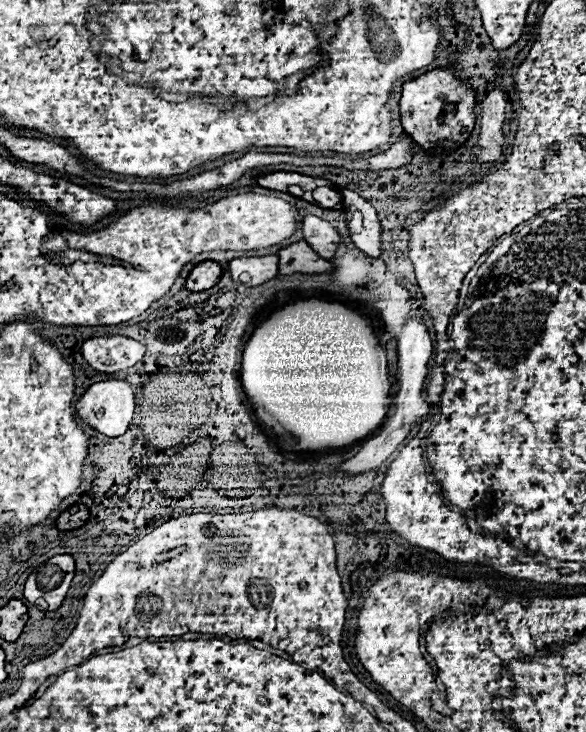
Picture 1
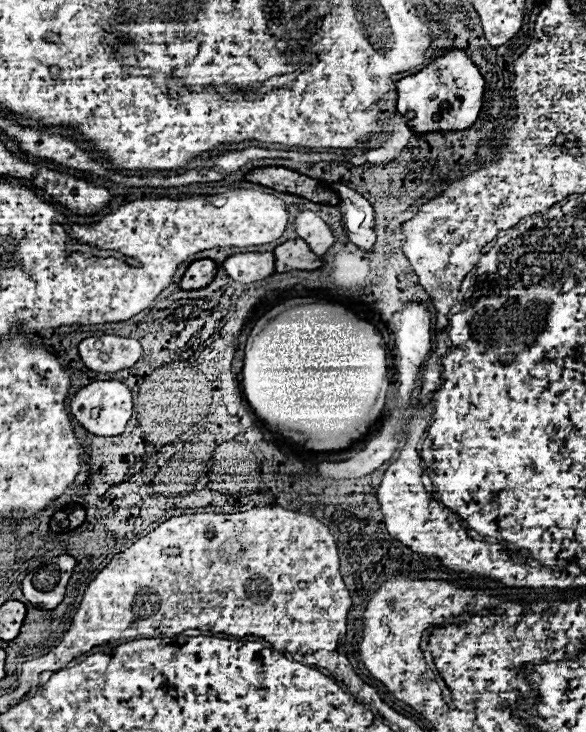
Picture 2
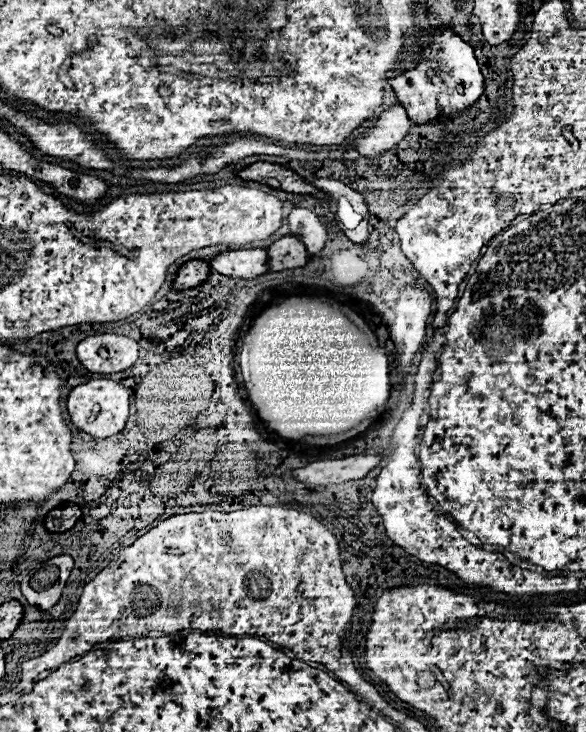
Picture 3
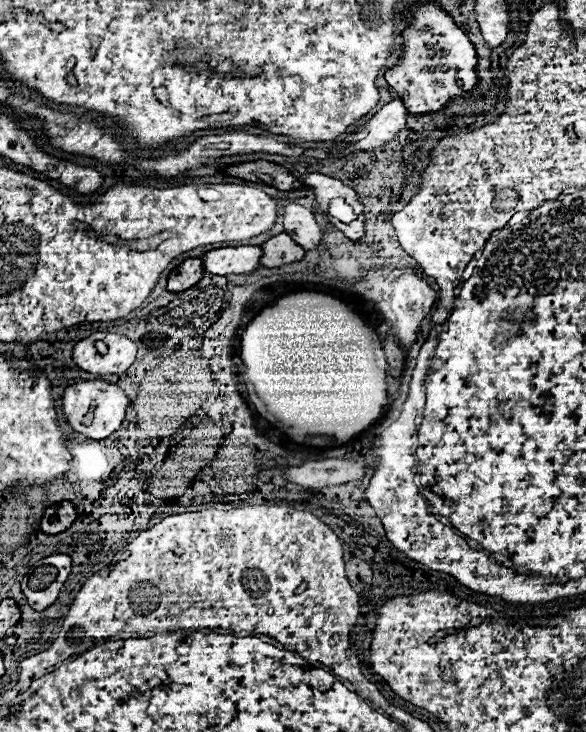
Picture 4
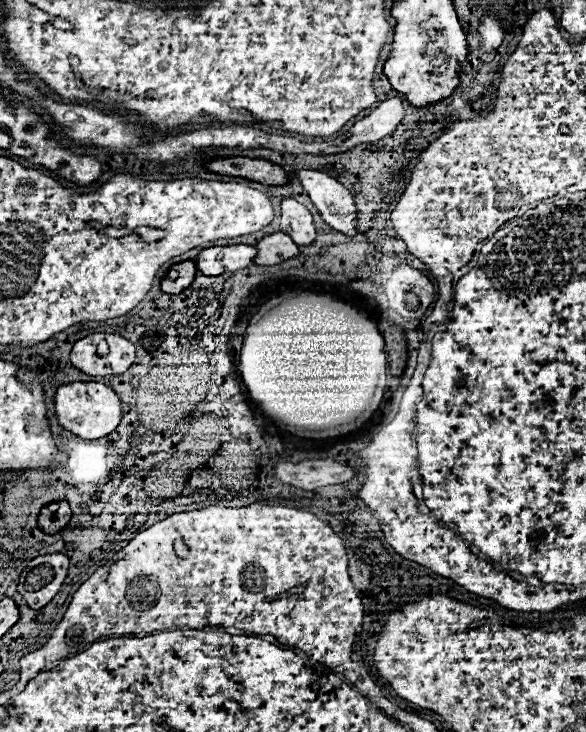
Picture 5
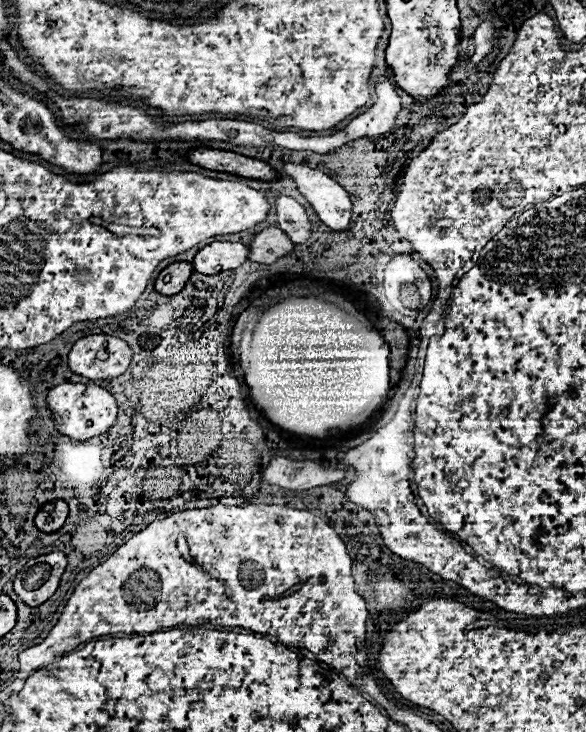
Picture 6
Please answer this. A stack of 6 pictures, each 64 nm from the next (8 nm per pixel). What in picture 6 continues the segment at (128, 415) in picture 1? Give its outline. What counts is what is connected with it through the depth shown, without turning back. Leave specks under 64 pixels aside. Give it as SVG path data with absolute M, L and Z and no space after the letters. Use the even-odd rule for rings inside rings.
M60 384L50 390L48 394L48 408L52 410L54 422L64 430L66 436L74 440L90 440L94 436L100 436L108 432L118 416L118 404L114 396L102 388L102 386L90 386L90 384Z

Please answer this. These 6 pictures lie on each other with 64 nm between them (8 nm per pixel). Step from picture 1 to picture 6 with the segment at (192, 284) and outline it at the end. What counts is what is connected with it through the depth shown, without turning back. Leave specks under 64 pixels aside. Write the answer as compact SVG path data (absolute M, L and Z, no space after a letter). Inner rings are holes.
M174 262L160 272L154 290L164 296L174 296L186 286L192 272L194 272L194 266L190 262Z

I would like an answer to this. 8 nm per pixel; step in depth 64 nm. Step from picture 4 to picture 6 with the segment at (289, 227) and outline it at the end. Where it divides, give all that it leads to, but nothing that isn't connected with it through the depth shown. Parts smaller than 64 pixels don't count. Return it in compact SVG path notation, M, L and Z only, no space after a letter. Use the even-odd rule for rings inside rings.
M280 196L276 200L278 226L288 234L294 244L306 242L310 238L310 220L306 210L290 196Z

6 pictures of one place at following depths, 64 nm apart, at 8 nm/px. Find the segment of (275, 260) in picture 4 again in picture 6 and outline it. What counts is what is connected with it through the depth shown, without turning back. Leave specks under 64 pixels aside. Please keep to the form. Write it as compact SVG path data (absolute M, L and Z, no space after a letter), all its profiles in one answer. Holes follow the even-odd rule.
M266 228L260 234L256 234L254 242L250 244L250 260L260 264L274 264L278 258L290 254L294 250L294 244L280 228Z

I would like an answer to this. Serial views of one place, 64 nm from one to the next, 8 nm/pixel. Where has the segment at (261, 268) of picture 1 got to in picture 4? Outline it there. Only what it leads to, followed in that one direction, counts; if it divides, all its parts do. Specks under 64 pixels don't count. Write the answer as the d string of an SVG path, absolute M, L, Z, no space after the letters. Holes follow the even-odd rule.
M238 246L238 248L216 248L210 250L202 262L204 270L218 276L228 274L252 274L260 268L262 248L260 246Z

